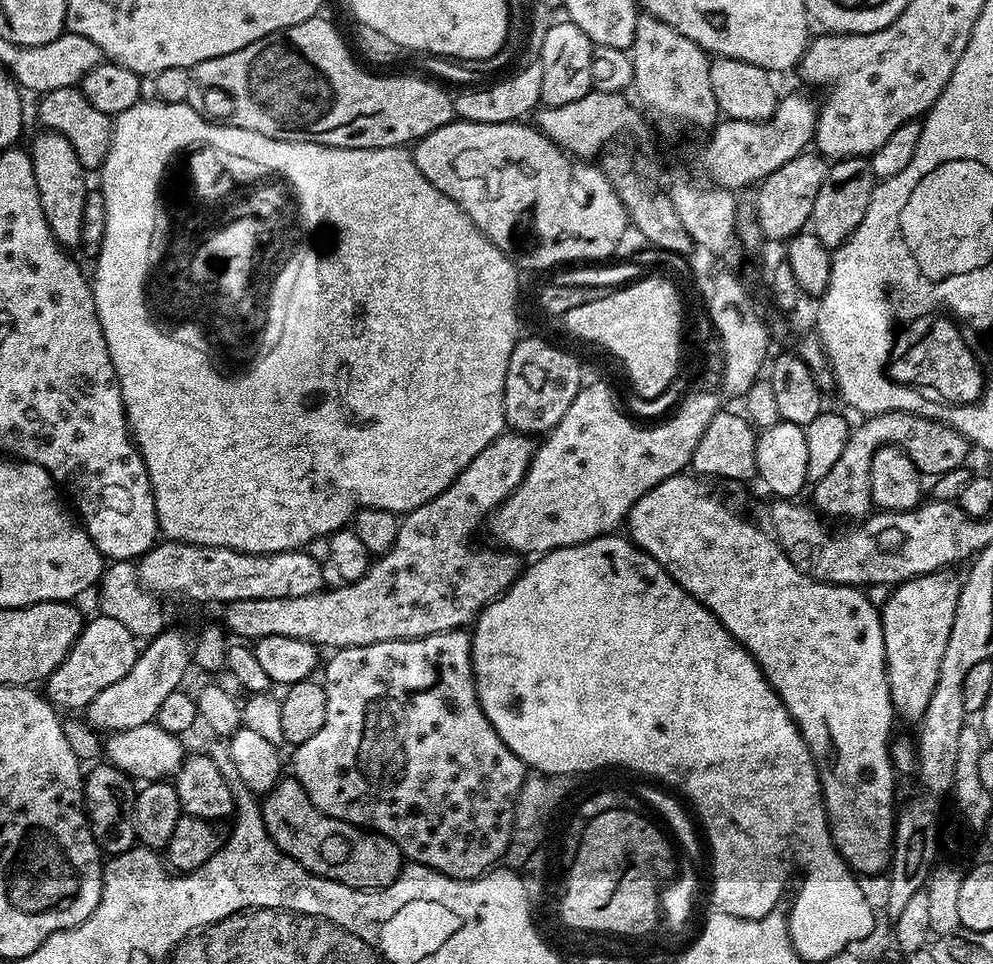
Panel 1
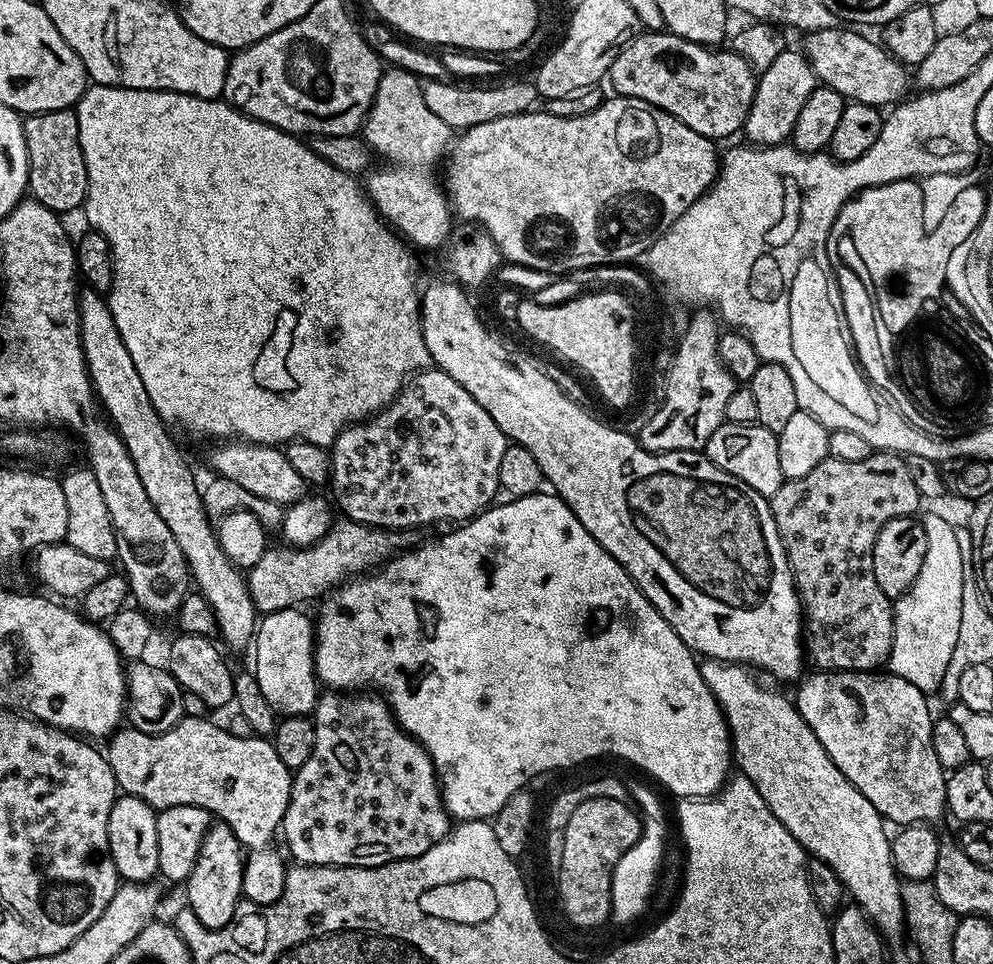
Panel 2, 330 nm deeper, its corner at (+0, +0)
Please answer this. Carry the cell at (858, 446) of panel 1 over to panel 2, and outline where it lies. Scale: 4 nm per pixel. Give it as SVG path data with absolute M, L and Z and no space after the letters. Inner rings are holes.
M873 451L872 455L862 458L862 462L842 462L831 458L818 462L810 474L805 474L803 478L785 480L783 486L770 498L774 522L778 526L778 534L784 543L784 549L788 555L788 561L792 567L792 577L796 583L796 592L800 596L802 611L806 621L806 656L809 661L816 663L815 667L829 672L875 672L883 669L888 662L888 656L892 653L892 643L894 642L894 611L893 601L878 586L874 579L874 542L878 538L878 530L886 526L894 518L902 518L919 513L922 497L918 494L918 486L914 486L913 479L910 478L908 461L905 457L894 452Z

